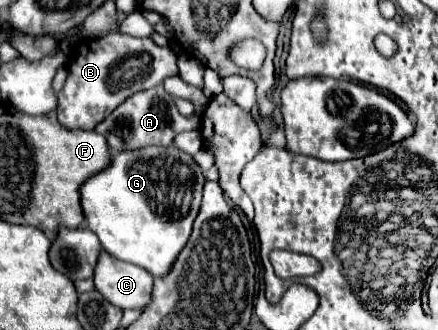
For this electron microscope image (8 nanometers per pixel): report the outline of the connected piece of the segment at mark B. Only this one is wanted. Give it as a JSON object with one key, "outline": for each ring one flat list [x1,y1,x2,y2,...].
{"outline":[[110,33,96,39,80,41,66,61,68,77,58,93,58,121,66,129,94,129,120,103,138,91,160,85,166,77,178,73,176,53,158,47,150,37,140,39,126,33]]}

